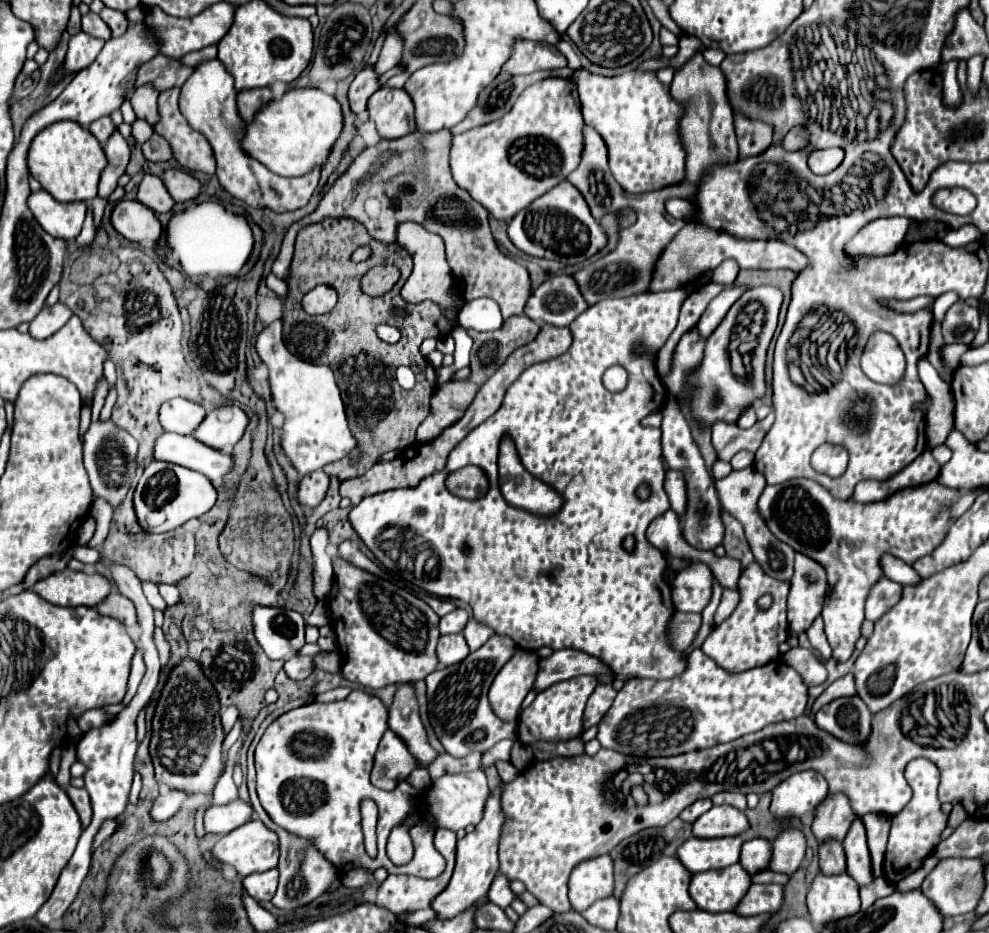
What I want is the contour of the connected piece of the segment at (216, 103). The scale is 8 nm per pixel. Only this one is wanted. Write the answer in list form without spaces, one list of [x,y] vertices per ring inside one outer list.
[[[211,59],[195,67],[195,73],[181,87],[179,107],[191,127],[204,134],[209,141],[217,159],[217,179],[233,197],[245,201],[251,207],[267,207],[277,213],[295,211],[309,203],[319,181],[319,171],[313,171],[303,179],[287,179],[263,167],[241,147],[247,125],[237,111],[237,89],[233,87],[233,77],[225,71],[219,59]]]

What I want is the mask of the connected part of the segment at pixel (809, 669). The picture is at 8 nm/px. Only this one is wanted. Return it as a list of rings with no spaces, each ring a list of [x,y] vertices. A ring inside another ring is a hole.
[[[795,647],[795,649],[789,649],[785,655],[783,655],[785,663],[793,669],[797,669],[797,673],[801,671],[805,683],[811,687],[811,685],[819,685],[827,679],[827,671],[823,667],[823,663],[809,651],[809,649],[801,649],[801,647]]]

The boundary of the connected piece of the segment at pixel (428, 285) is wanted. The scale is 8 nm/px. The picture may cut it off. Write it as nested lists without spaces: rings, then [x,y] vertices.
[[[401,223],[397,229],[397,241],[413,257],[413,275],[409,275],[407,285],[403,285],[403,299],[415,303],[415,297],[427,297],[443,309],[443,297],[457,297],[457,285],[449,271],[445,259],[445,247],[439,235],[425,231],[419,223]]]

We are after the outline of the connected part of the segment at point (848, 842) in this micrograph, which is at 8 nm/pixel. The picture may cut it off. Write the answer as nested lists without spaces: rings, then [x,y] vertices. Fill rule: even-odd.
[[[857,817],[843,841],[845,855],[847,855],[847,873],[859,883],[859,887],[871,885],[875,881],[873,867],[871,867],[871,855],[865,839],[865,827],[861,819]]]

